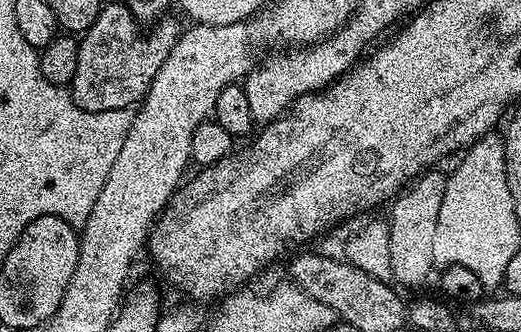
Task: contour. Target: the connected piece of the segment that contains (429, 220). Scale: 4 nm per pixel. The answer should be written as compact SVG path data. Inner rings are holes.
M429 171L416 178L411 182L391 202L392 218L386 221L388 226L389 247L390 247L390 267L393 268L392 281L397 286L400 285L420 285L428 276L431 275L432 269L436 265L436 252L434 251L434 231L438 231L438 210L442 208L442 195L444 194L445 174L440 171Z

